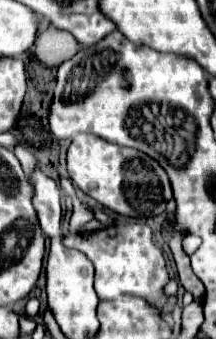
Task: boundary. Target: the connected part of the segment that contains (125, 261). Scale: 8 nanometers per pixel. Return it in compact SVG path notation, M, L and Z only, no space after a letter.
M127 225L127 229L107 229L107 241L89 241L79 245L79 251L83 251L91 263L95 265L95 291L101 301L117 299L121 295L133 295L145 299L149 305L153 305L161 317L171 315L171 307L177 303L177 297L165 295L165 285L169 283L167 267L163 251L155 245L153 231L149 225Z

